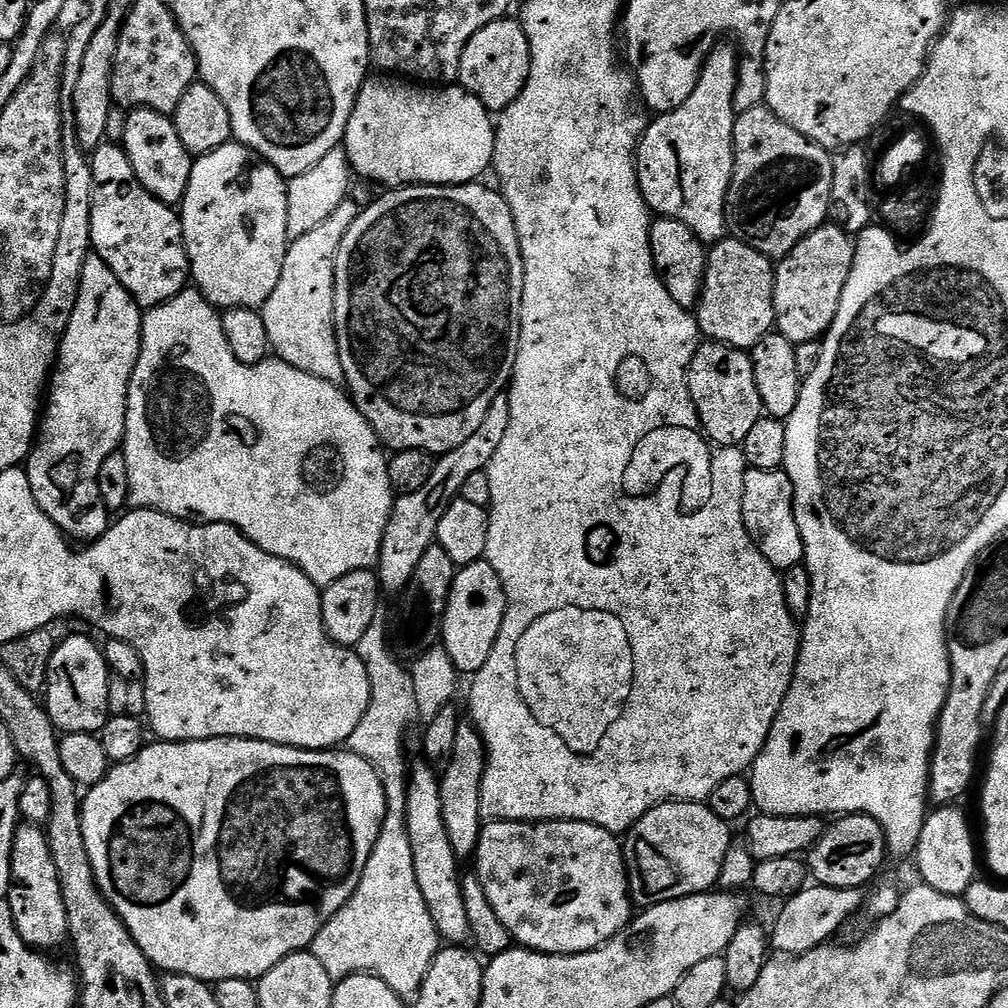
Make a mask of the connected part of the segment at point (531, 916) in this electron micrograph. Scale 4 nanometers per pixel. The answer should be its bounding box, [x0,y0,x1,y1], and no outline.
[474,820,634,956]

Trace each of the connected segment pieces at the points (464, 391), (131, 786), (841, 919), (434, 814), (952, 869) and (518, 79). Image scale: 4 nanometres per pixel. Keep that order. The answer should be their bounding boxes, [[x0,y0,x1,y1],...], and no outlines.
[[336,182,524,458],[80,736,388,982],[770,883,866,956],[406,759,471,946],[914,806,978,897],[458,18,530,114]]

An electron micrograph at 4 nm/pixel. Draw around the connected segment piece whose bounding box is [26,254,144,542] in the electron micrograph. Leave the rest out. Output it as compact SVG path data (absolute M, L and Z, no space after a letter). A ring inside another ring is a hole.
M88 255L82 266L74 310L60 339L60 350L52 369L42 419L38 424L38 439L33 443L26 461L26 471L38 506L60 527L69 541L91 542L104 535L110 526L109 510L102 502L102 494L98 494L98 470L102 470L102 462L106 462L110 454L121 451L124 442L128 387L134 366L142 360L140 335L143 325L140 305L134 302L126 286L114 278L114 270L110 270L100 256Z

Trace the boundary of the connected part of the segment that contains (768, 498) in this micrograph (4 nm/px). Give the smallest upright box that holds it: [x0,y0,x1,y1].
[742,468,804,570]

